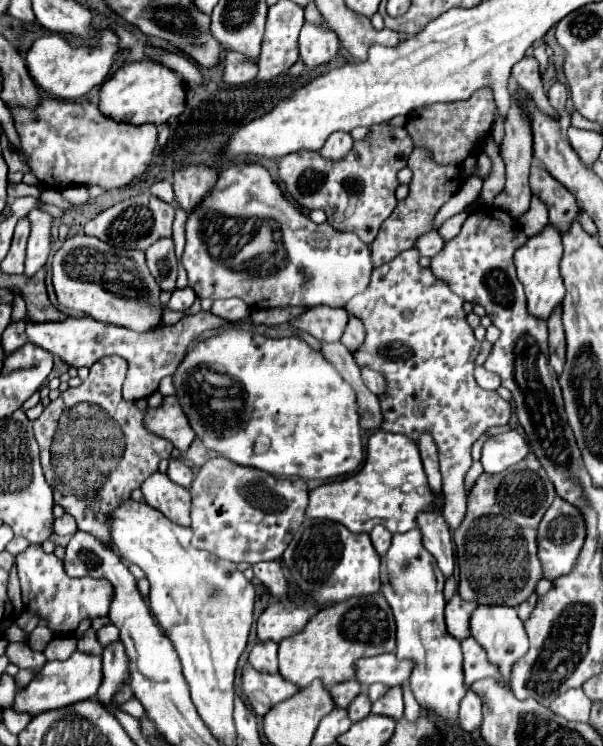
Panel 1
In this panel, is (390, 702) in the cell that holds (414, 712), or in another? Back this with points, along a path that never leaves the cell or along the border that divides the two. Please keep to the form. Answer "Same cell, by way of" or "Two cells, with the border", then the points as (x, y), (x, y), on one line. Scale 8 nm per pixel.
Two cells, with the border (401, 685), (401, 689), (403, 690), (403, 699), (405, 706), (403, 717)

